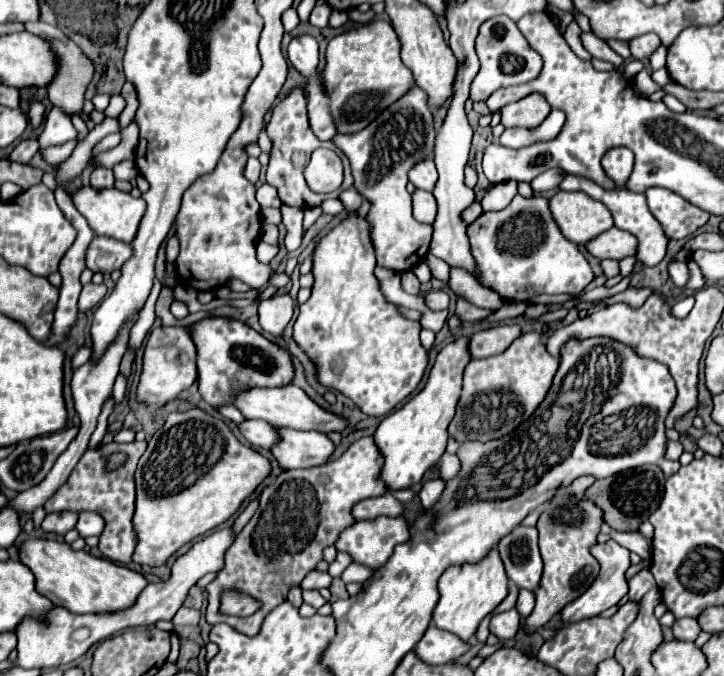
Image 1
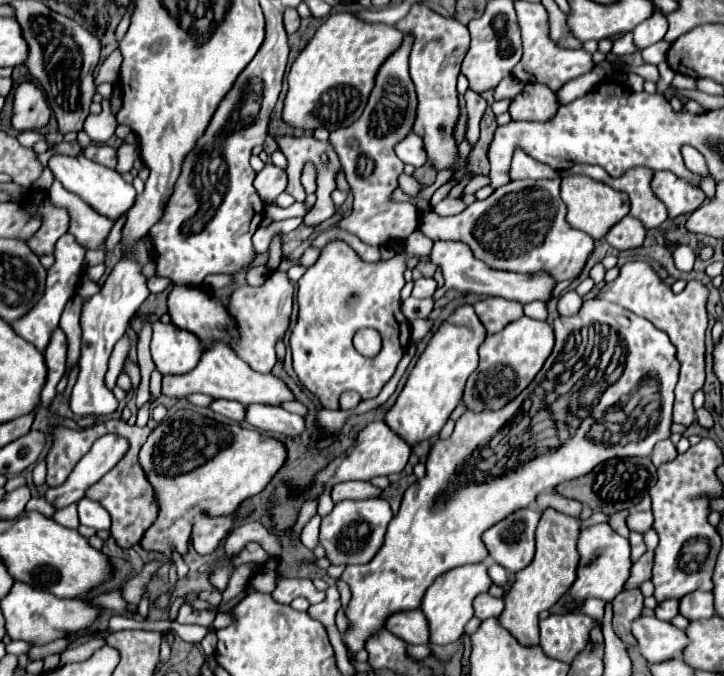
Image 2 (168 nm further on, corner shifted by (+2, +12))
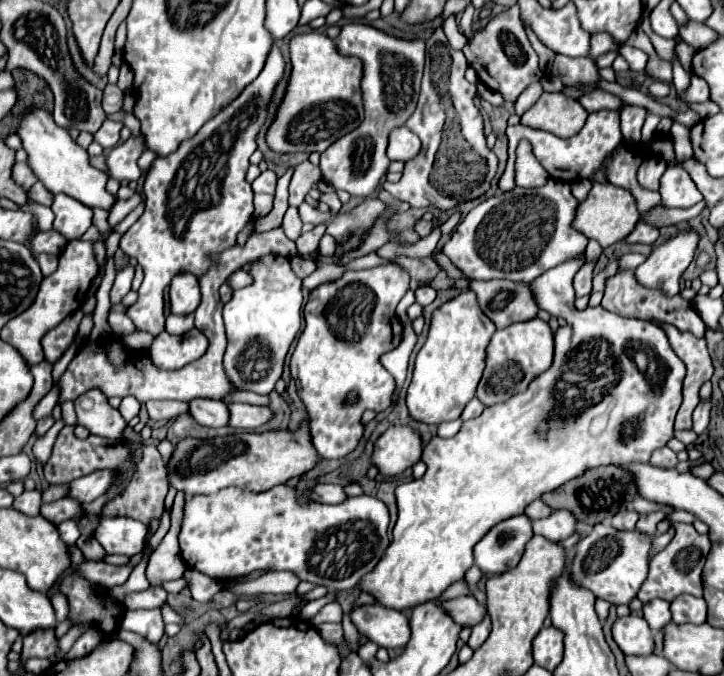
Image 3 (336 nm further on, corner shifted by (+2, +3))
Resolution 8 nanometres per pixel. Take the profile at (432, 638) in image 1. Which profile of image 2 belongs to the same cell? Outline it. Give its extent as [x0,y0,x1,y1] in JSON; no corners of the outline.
[386,610,430,644]

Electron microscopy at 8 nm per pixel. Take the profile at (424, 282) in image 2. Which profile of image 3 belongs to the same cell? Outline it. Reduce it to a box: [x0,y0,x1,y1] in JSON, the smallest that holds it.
[416,285,436,307]

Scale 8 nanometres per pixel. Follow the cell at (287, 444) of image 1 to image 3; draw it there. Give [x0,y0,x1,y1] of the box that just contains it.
[228,403,272,429]

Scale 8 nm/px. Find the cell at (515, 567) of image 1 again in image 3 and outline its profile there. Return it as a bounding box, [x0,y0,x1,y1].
[474,515,532,575]

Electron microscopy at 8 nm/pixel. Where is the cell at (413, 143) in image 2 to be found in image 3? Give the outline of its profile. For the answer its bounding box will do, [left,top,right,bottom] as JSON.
[386,125,420,161]

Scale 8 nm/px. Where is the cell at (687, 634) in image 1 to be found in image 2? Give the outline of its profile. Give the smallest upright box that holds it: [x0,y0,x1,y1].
[656,600,680,622]

